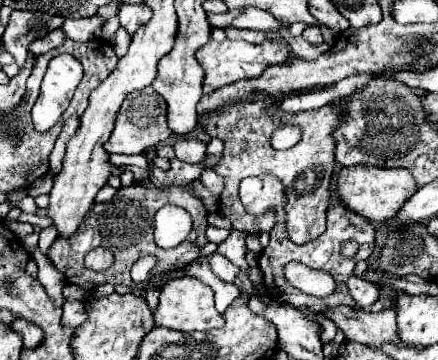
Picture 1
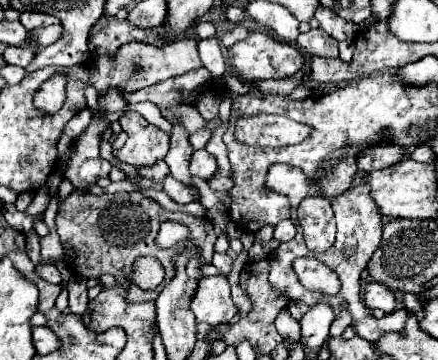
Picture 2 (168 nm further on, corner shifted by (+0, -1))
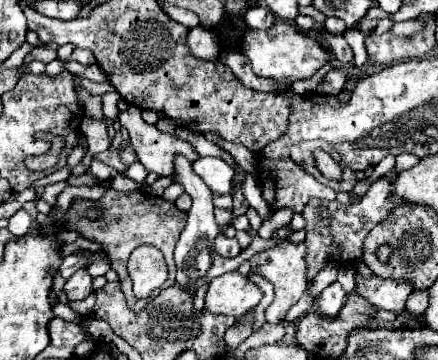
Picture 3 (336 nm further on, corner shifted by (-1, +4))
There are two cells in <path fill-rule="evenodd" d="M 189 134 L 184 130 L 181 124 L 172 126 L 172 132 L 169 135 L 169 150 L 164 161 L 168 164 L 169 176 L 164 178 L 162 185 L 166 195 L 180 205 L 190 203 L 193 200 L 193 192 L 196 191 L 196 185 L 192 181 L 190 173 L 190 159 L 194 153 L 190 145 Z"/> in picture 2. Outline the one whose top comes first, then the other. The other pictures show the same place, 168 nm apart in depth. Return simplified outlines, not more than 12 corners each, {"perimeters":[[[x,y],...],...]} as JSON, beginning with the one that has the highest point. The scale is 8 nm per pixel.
{"perimeters":[[[181,124],[172,126],[164,161],[169,176],[192,192],[194,153]],[[171,176],[162,185],[166,195],[180,205],[193,200],[193,192]]]}

